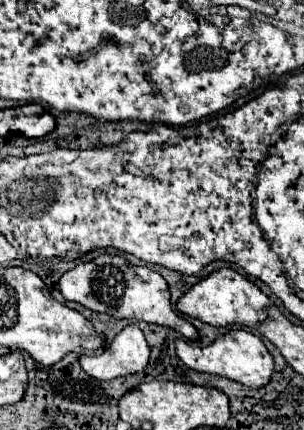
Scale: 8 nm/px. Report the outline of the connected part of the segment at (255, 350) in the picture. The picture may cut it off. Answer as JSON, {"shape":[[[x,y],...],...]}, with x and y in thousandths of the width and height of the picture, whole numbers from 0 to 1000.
{"shape":[[[763,765],[763,770],[737,774],[730,784],[711,784],[678,807],[638,802],[625,793],[605,793],[605,788],[579,788],[579,821],[599,835],[599,844],[618,849],[625,858],[645,858],[645,863],[664,863],[664,867],[711,867],[711,872],[750,877],[763,886],[783,886],[809,900],[875,895],[888,886],[895,863],[901,863],[895,826],[882,821],[862,788],[842,784],[836,774],[803,770],[803,765]]]}

